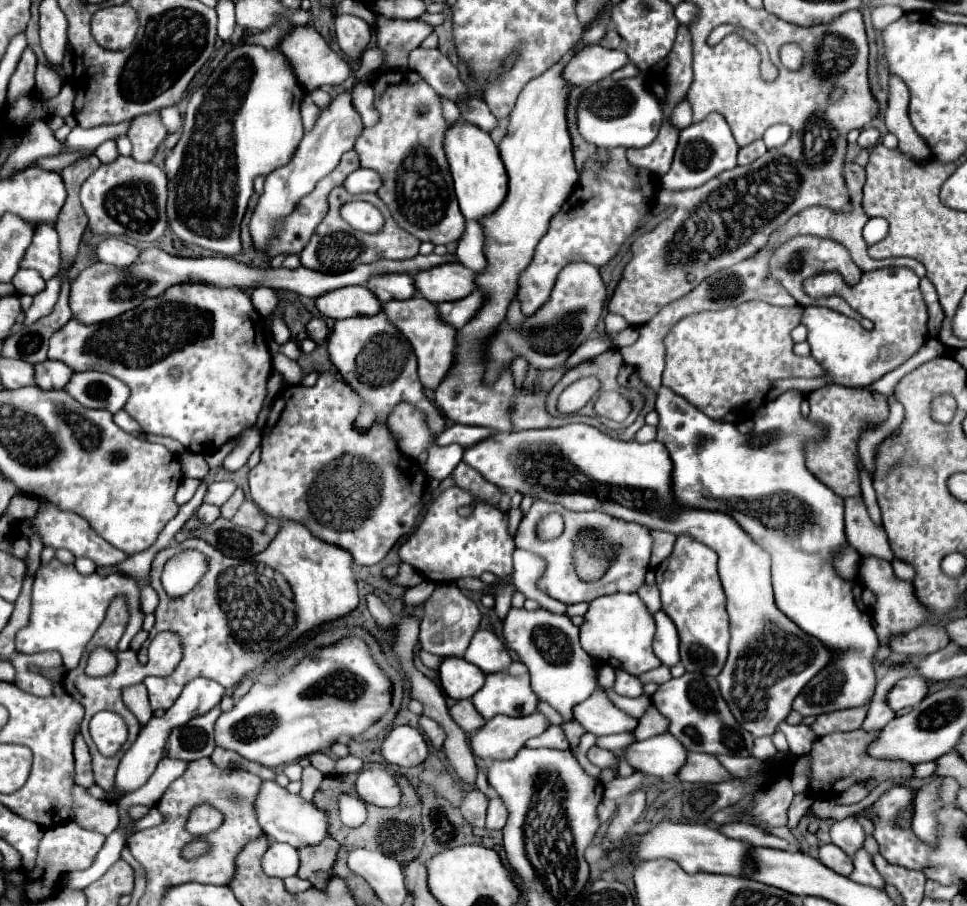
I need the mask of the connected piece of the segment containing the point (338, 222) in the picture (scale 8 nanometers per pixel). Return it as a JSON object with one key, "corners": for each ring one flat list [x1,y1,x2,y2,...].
{"corners":[[334,187,330,191,330,195,328,195,328,205,330,205,328,215,316,227,310,243,300,253,300,263,304,267,314,269,314,271,320,271,320,273,344,273,344,271,354,269,360,263,372,263,374,259,410,259,410,257,418,255,420,241,414,235,410,235,408,231,404,231,392,219,390,211,382,203,382,199,376,193,368,193,368,195,360,195,360,197,364,201,370,201,370,203,378,205,378,209,382,211,382,215,386,219,384,231,380,231,378,235,366,235,366,233,360,233,360,231,354,231,348,223,344,223,344,219,338,215,338,207,342,207,342,203,346,203,346,201,352,201,354,197,344,187]]}

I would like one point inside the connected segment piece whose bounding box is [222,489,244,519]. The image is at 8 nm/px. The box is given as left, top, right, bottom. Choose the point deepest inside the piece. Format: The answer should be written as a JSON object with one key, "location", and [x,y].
{"location":[231,506]}

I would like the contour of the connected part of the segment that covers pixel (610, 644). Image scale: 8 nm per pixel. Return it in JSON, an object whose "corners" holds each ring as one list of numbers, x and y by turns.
{"corners":[[614,593,590,601,590,607,580,625,580,645,598,663,610,663,630,675,642,675,660,667,660,659,652,651,652,639,656,633,654,615,646,609,636,593]]}

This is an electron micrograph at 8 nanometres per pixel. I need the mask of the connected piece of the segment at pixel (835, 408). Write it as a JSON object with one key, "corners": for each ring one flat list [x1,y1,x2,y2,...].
{"corners":[[826,385,824,389,812,391,808,395,810,401,810,419,822,421,828,427,828,437,824,441,812,443,806,447,806,467,818,477,826,487,830,487,840,497,858,495,860,481,856,469,856,453,858,453,858,435,864,427,884,421,886,403,874,401,872,393,862,389,848,389,842,385]]}

